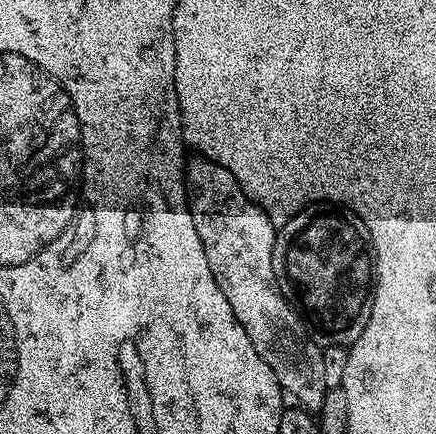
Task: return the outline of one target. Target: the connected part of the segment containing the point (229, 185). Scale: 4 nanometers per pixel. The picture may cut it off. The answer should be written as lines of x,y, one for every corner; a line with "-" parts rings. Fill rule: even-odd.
201,156
195,159
186,166
186,185
192,224
196,224
196,232
200,232
208,268
212,268
212,276
216,284
220,284
220,292
228,296
236,320
240,320
244,332
248,332
248,340
252,340
268,368
272,368
283,391
289,397
291,394
301,409
316,412
327,392
322,347
310,339
301,316
291,308
290,301
276,284
276,272
272,272
276,227
269,216
250,201
228,168

